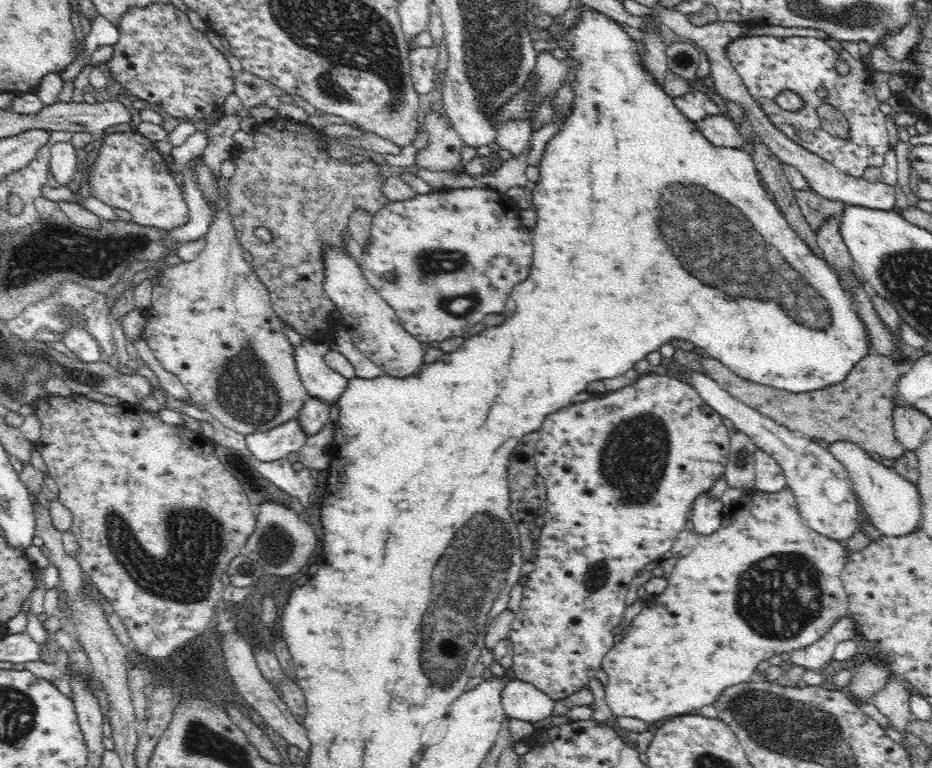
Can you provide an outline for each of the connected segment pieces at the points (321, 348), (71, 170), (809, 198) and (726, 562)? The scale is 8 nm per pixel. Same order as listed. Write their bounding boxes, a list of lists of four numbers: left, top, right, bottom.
[[294,340,347,402],[50,142,84,185],[794,188,845,232],[603,488,849,723]]

